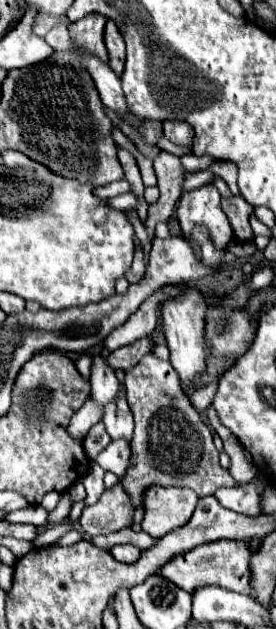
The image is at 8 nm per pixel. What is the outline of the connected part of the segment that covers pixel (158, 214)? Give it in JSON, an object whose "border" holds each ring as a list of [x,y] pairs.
{"border":[[[161,151],[157,159],[153,161],[155,173],[157,173],[157,187],[161,191],[161,197],[155,205],[149,205],[149,219],[147,219],[147,233],[153,239],[155,223],[157,221],[167,221],[171,213],[175,211],[175,205],[181,197],[181,185],[185,179],[185,169],[181,165],[181,159]]]}

